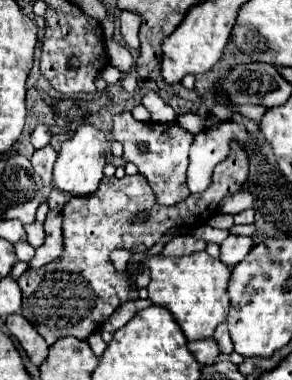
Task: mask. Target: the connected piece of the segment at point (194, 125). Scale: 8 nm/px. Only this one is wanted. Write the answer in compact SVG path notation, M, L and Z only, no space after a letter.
M184 114L184 116L180 116L180 118L178 118L178 124L180 124L184 130L192 132L192 134L198 134L198 132L204 130L204 118L200 118L200 116L196 116L196 114Z

